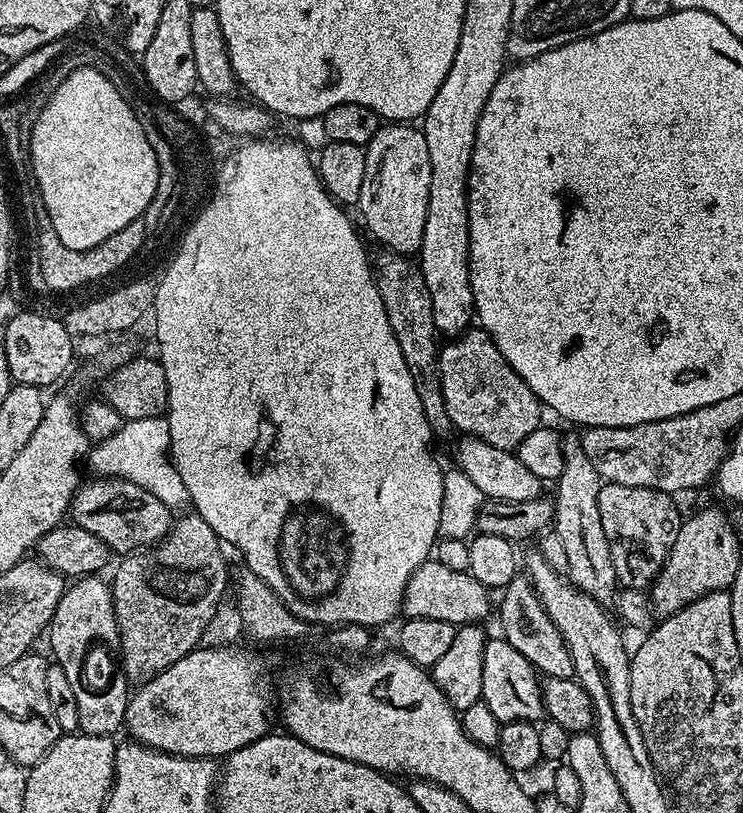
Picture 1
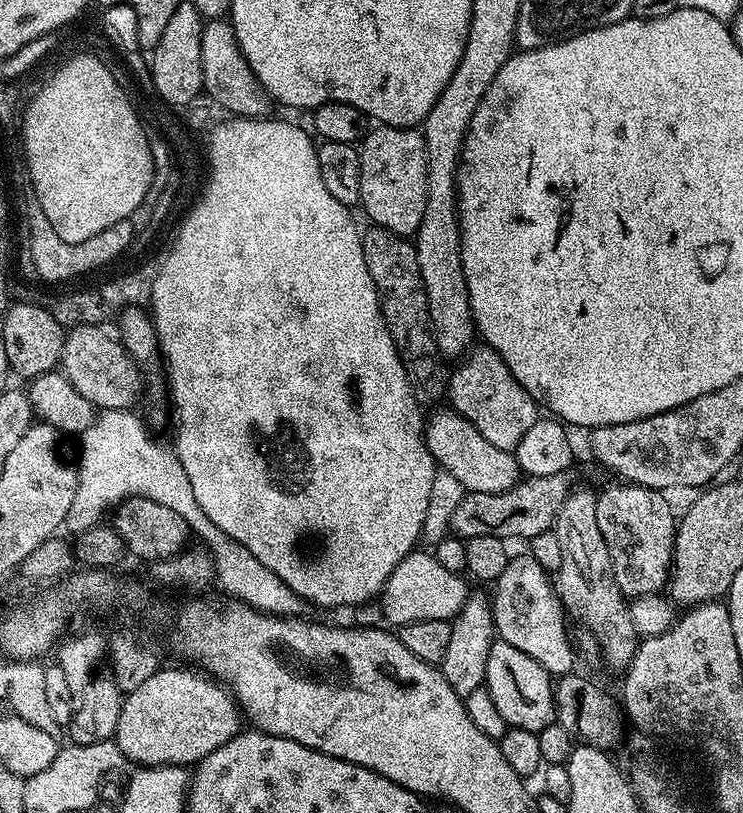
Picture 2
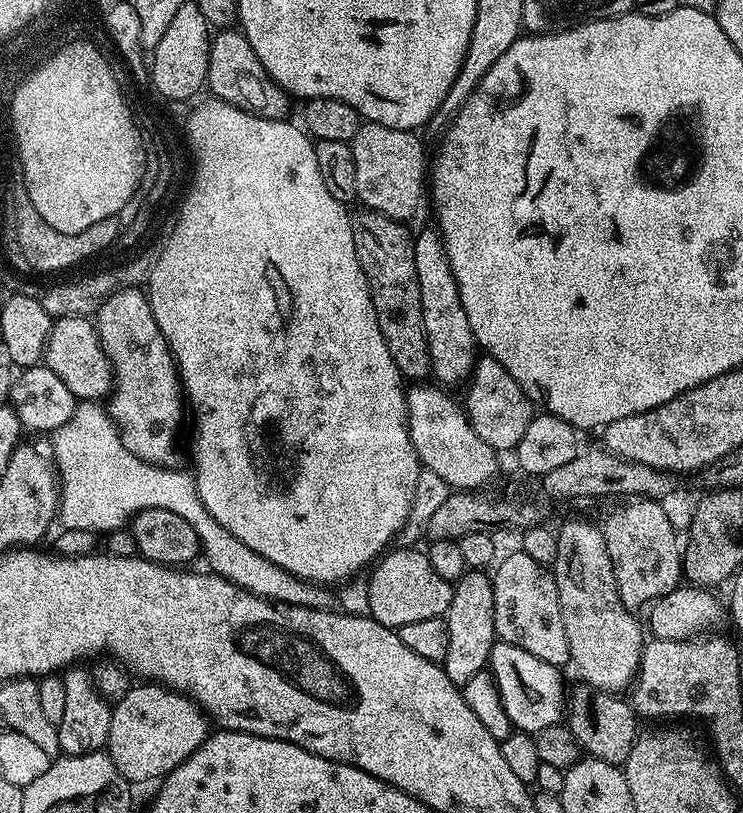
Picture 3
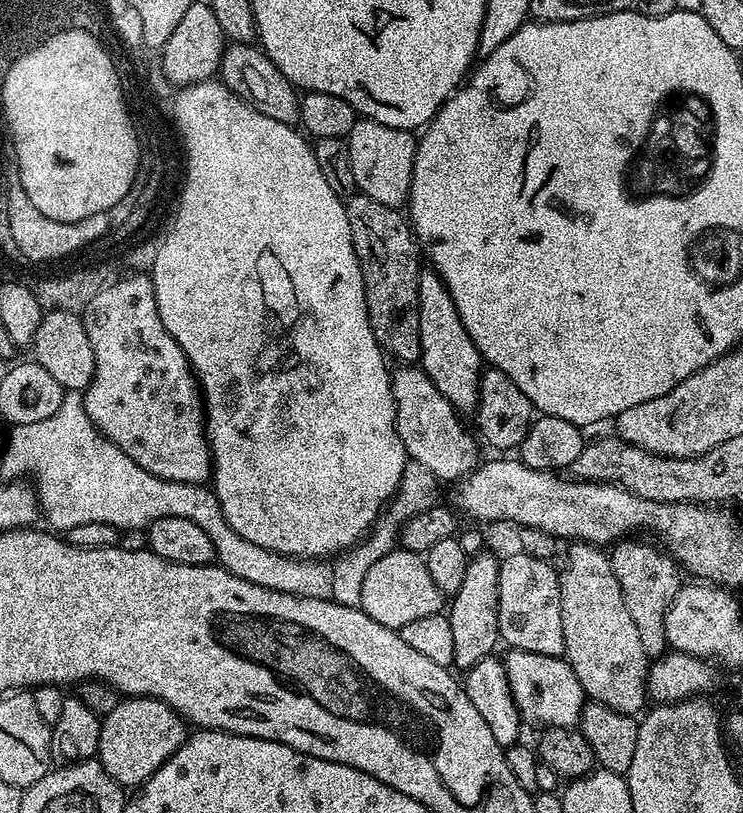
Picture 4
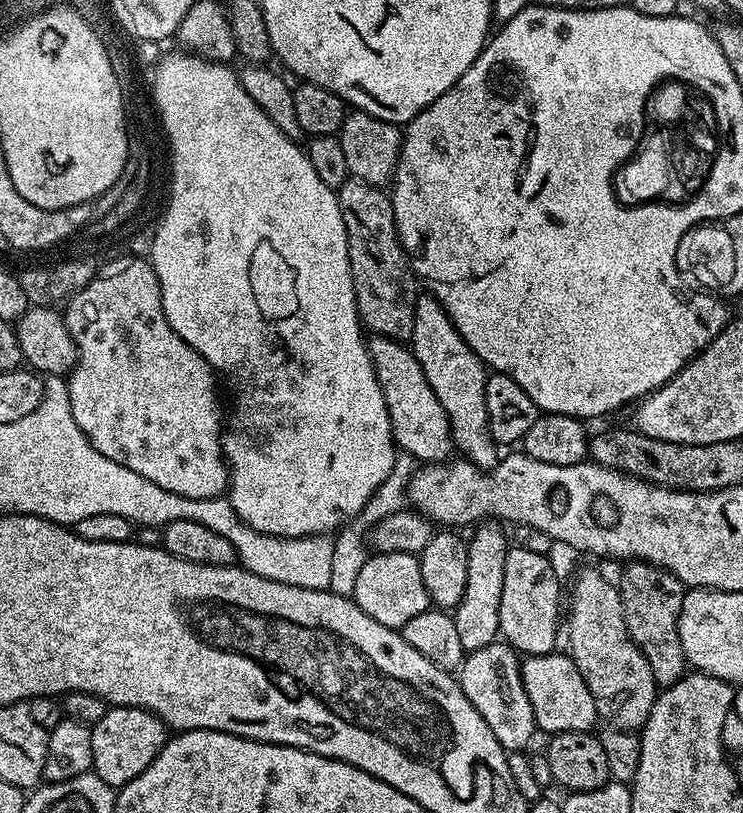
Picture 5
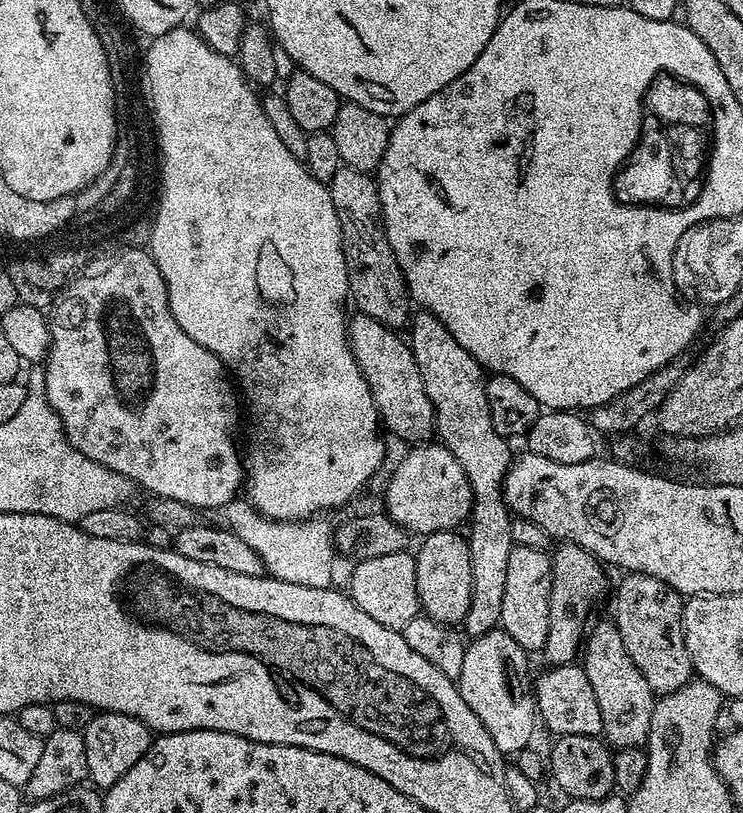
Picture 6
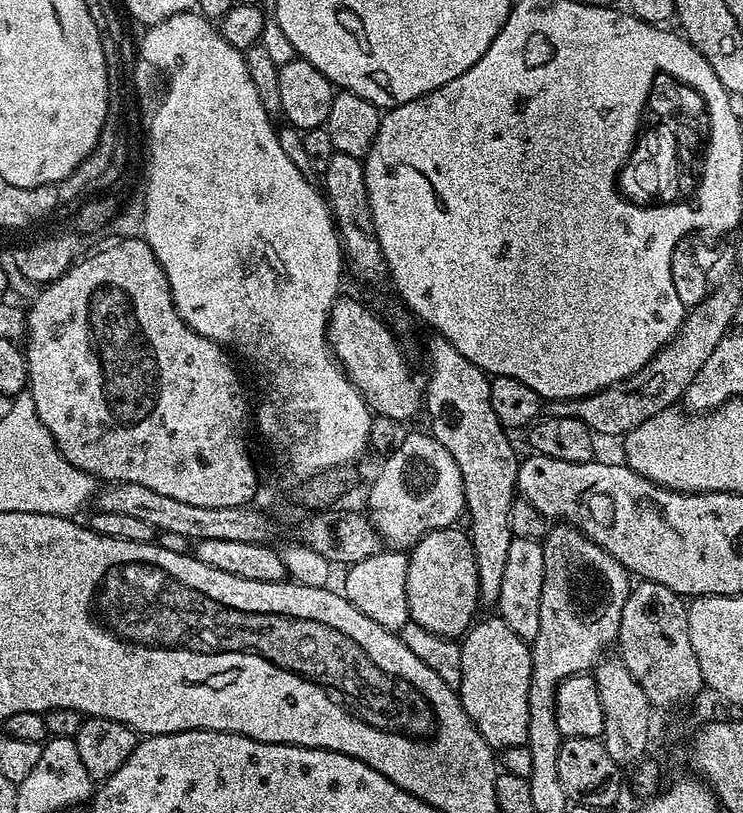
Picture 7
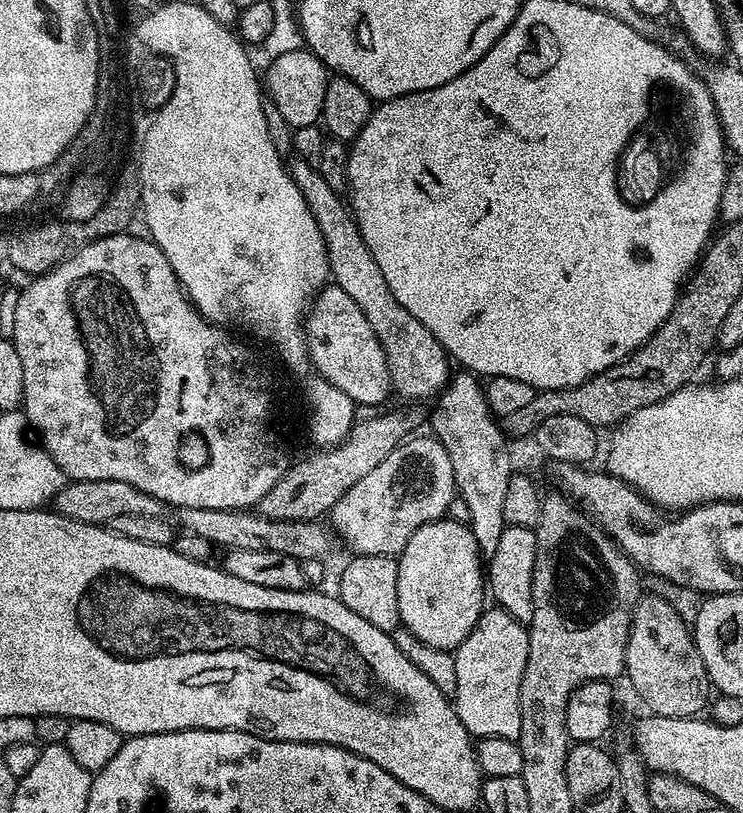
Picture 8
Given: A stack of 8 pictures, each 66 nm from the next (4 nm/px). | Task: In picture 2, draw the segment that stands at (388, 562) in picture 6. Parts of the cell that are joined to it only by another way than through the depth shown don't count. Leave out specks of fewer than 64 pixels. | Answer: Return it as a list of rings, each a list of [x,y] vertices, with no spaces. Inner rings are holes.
[[[414,550],[402,562],[398,562],[398,566],[394,566],[394,574],[390,574],[384,587],[383,619],[387,623],[392,623],[392,626],[427,620],[451,622],[462,610],[464,603],[468,601],[469,581],[461,573],[446,570],[446,566],[442,566],[442,562],[438,562],[438,558],[431,551],[420,551]]]

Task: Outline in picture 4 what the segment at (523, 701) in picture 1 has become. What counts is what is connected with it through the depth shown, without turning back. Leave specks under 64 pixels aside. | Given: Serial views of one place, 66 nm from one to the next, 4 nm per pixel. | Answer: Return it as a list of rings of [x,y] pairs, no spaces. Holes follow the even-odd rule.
[[[511,649],[503,657],[506,678],[510,682],[510,694],[520,711],[525,725],[537,724],[537,729],[575,728],[586,703],[582,682],[563,656],[530,654],[526,650]]]

